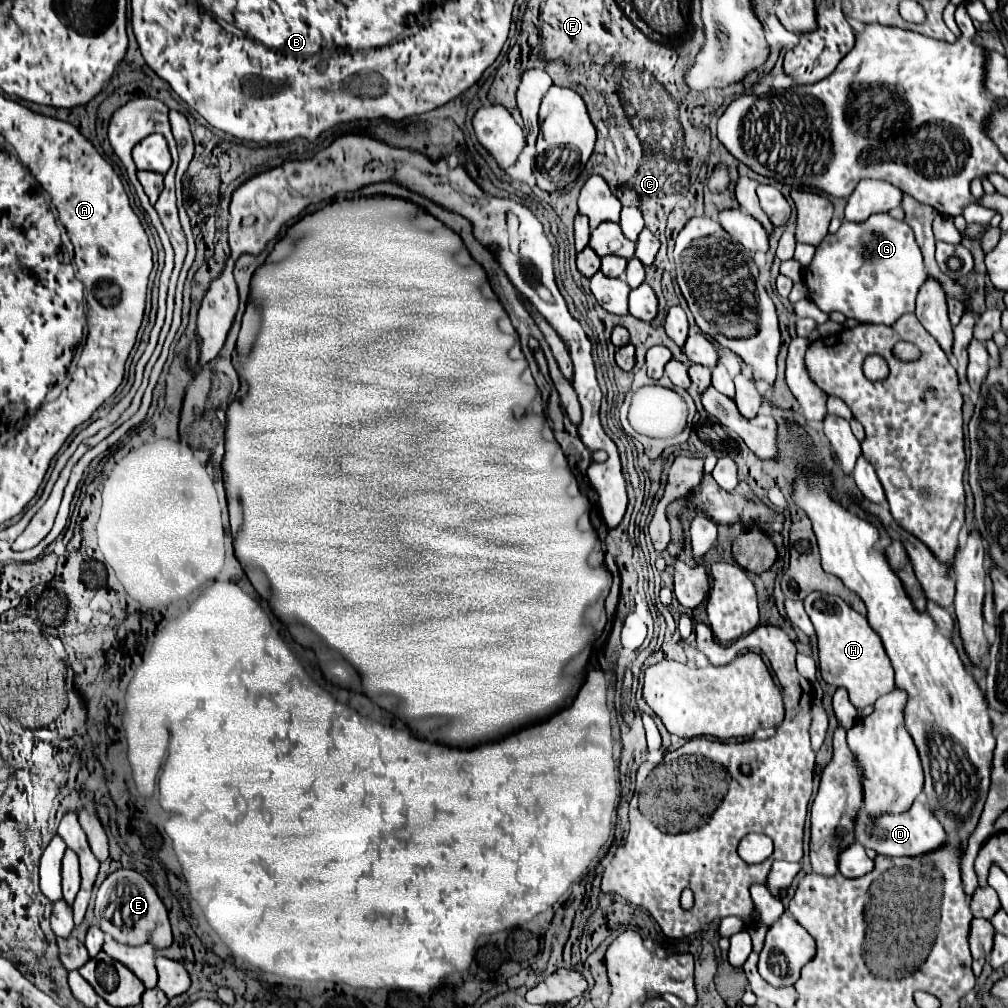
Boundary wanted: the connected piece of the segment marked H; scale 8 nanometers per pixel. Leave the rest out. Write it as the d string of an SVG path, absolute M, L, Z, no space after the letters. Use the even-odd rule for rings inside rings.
M811 592L803 600L803 604L809 620L815 626L819 648L819 670L827 684L835 688L845 688L849 692L851 704L857 710L873 704L879 696L895 688L891 662L887 660L883 644L879 644L879 636L875 636L865 616L857 614L839 596L823 592Z

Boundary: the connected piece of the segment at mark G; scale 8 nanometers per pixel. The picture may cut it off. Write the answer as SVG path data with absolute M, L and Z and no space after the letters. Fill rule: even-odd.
M887 212L871 214L863 222L845 220L835 234L827 234L817 246L805 270L809 298L825 314L843 312L871 324L891 326L905 312L915 312L915 298L927 282L921 248L909 224L891 218Z

